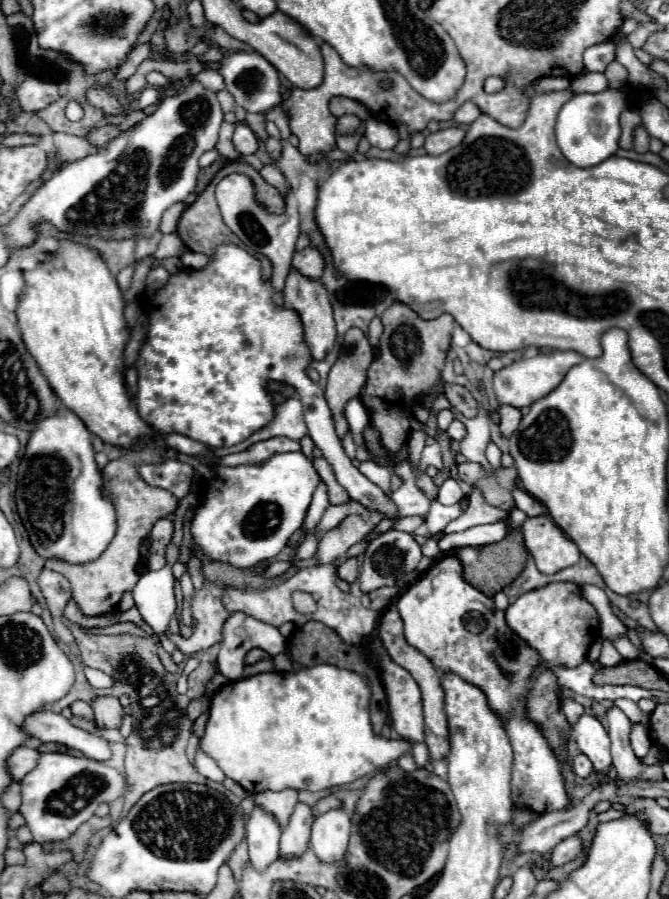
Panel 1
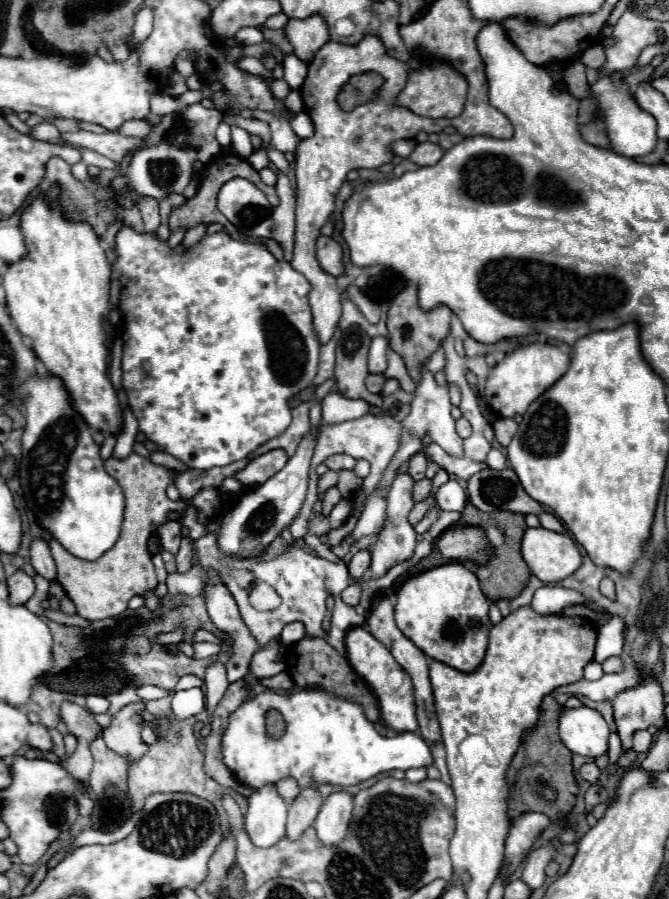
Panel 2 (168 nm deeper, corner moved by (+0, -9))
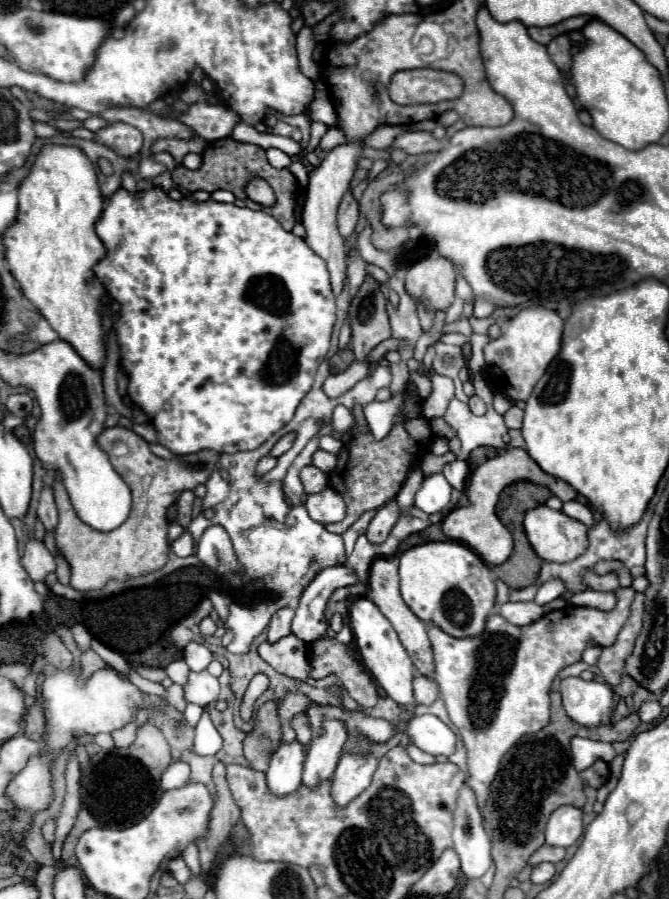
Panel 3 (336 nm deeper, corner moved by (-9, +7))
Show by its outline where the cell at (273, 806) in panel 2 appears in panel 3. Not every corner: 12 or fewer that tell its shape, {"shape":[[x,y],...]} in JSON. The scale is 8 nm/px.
{"shape":[[279,746],[267,770],[273,796],[301,786],[303,746]]}

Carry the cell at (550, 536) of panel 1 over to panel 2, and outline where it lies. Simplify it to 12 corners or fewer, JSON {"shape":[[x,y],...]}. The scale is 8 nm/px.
{"shape":[[524,532],[522,556],[546,584],[582,564],[570,534]]}

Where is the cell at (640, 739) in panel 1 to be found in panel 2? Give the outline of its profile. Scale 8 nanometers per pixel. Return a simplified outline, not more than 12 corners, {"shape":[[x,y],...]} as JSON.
{"shape":[[648,730],[634,734],[634,750],[648,752],[652,746],[652,734]]}

